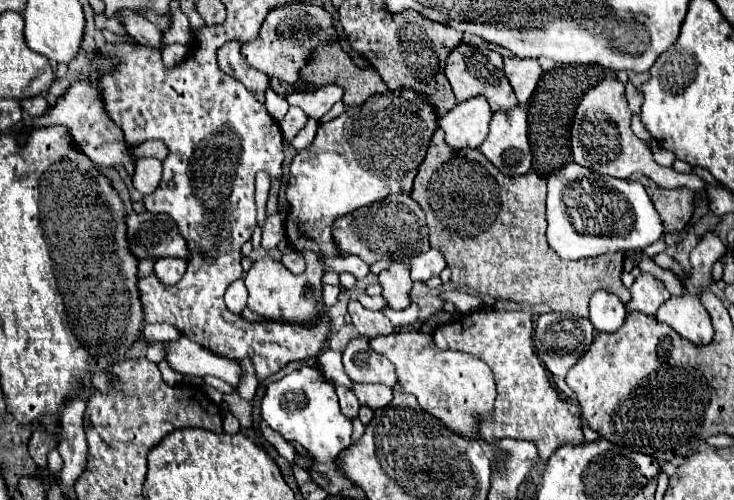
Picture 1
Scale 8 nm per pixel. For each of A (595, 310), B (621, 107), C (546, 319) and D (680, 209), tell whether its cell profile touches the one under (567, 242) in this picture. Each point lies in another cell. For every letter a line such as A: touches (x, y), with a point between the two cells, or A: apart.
A: apart
B: touches (588, 168)
C: apart
D: touches (650, 200)

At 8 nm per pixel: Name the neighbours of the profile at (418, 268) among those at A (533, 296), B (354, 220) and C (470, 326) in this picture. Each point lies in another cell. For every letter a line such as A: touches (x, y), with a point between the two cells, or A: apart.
A: touches (442, 253)
B: touches (417, 254)
C: apart

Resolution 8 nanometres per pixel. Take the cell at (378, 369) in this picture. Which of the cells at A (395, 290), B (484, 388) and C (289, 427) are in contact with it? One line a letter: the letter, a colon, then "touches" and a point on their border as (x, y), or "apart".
A: apart
B: touches (386, 358)
C: apart

